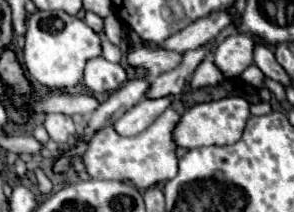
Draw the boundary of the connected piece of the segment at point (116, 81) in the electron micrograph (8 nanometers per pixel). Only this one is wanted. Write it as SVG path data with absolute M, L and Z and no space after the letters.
M103 56L91 58L85 66L83 84L95 94L111 94L127 82L127 74L121 64L113 64Z

